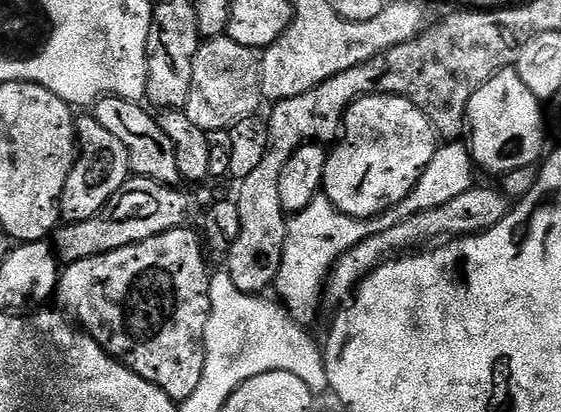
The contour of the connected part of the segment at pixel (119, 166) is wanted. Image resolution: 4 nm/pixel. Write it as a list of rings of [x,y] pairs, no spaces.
[[[77,115],[74,123],[76,125],[76,148],[78,155],[73,159],[72,169],[68,171],[66,186],[62,190],[60,199],[60,215],[69,224],[86,222],[86,218],[94,218],[106,202],[115,192],[130,179],[128,167],[128,156],[124,153],[122,142],[98,122],[95,115]]]

